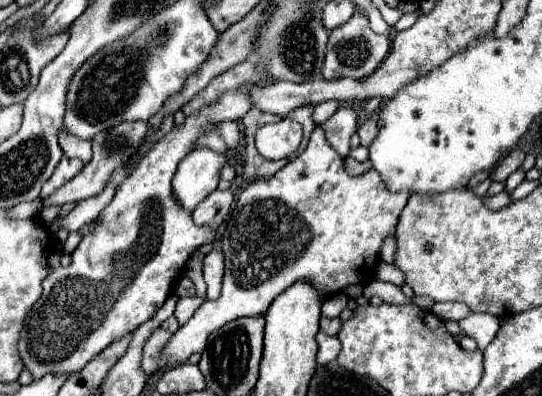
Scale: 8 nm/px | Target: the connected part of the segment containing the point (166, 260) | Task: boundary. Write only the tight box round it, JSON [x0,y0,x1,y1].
[18,90,252,380]

